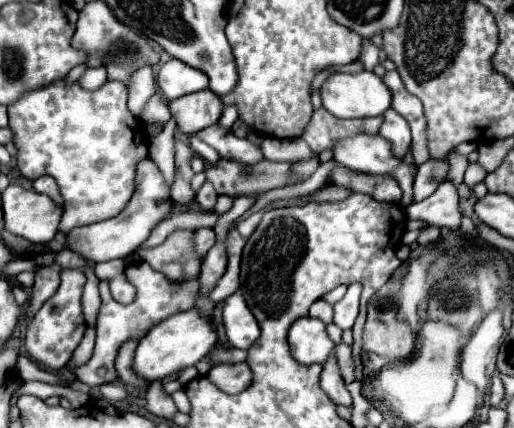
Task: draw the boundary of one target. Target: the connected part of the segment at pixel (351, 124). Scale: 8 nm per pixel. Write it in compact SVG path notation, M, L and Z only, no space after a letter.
M321 107L313 113L301 139L311 147L311 151L319 153L323 149L331 149L333 139L341 139L345 135L355 135L355 133L377 133L381 123L383 123L383 117L337 119Z

